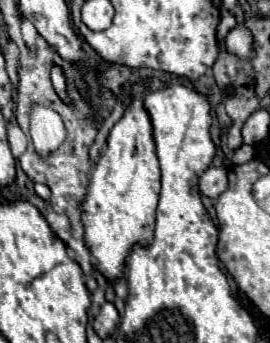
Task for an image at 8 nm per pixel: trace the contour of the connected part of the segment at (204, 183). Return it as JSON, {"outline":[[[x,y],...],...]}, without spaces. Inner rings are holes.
{"outline":[[[207,168],[199,178],[199,190],[207,198],[219,198],[219,194],[227,188],[227,170],[225,168]]]}

